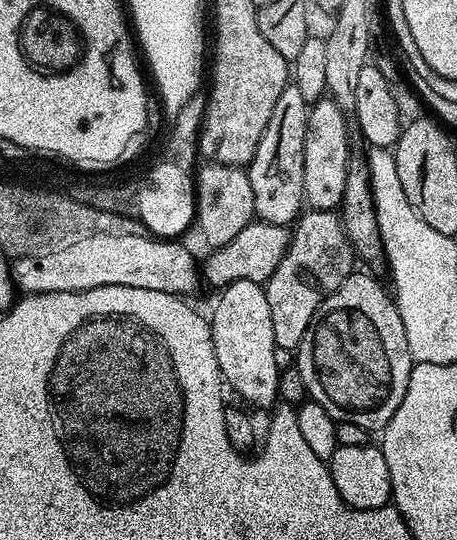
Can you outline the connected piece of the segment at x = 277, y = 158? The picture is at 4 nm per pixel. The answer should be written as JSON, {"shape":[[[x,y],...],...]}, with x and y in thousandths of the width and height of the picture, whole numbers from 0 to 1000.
{"shape":[[[632,156],[606,178],[606,193],[597,193],[597,215],[589,215],[589,230],[580,230],[580,244],[571,244],[571,267],[562,267],[562,281],[547,307],[538,309],[545,341],[554,348],[554,378],[558,404],[582,413],[586,420],[619,419],[643,413],[665,387],[665,298],[667,244],[676,191],[659,178],[659,163]]]}

